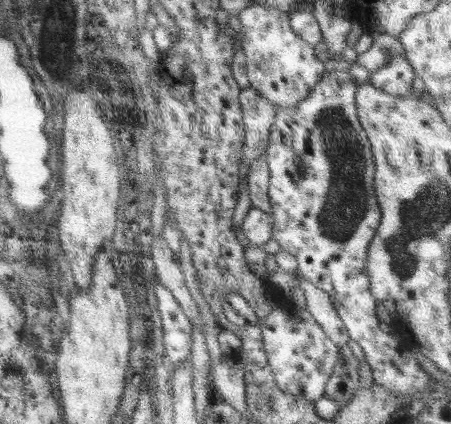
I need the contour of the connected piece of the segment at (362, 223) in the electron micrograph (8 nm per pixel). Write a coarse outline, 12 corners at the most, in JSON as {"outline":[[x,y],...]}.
{"outline":[[350,70],[276,108],[272,239],[323,290],[373,384],[429,392],[379,328],[380,226]]}

